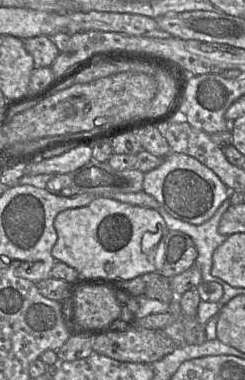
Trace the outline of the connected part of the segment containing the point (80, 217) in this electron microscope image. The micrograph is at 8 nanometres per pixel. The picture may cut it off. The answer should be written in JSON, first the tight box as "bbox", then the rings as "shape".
{"bbox":[52,197,169,281],"shape":[[[98,197],[87,206],[60,212],[55,220],[57,242],[52,256],[77,270],[87,281],[130,280],[156,272],[155,255],[162,237],[169,231],[157,210]]]}

